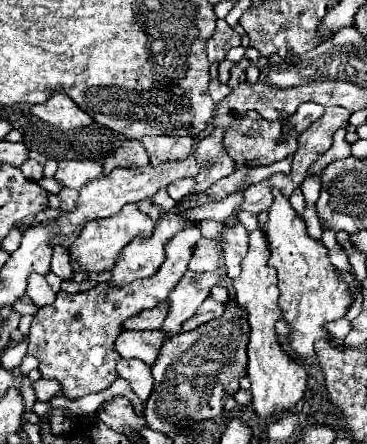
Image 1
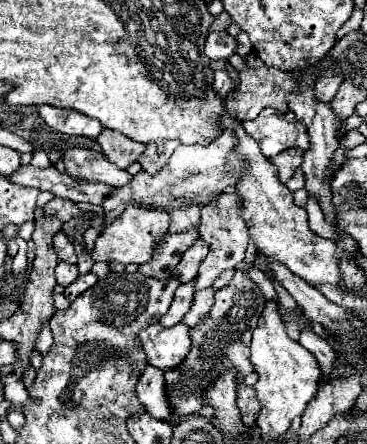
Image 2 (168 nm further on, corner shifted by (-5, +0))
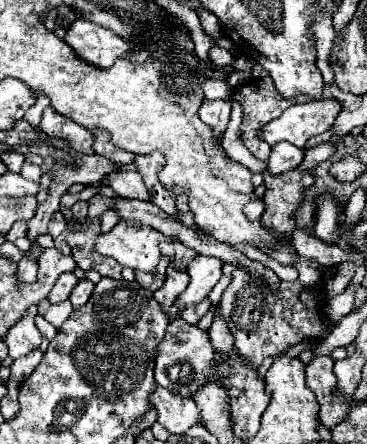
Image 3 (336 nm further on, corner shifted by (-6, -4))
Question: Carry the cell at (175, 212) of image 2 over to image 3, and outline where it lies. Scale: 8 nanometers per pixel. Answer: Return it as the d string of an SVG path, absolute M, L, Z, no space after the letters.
M170 242L170 244L164 244L162 256L166 256L178 270L186 270L188 262L196 256L196 252L186 248L182 242Z

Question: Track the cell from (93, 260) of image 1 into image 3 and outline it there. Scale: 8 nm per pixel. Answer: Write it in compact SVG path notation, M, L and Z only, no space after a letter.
M118 222L110 232L96 238L96 252L114 258L118 264L152 272L160 262L160 242L166 240L164 234L144 226Z

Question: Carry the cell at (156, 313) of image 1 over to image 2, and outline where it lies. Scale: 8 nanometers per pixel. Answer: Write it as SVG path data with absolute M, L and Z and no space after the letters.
M193 282L189 284L181 284L177 290L175 290L175 298L171 302L171 308L167 314L163 314L163 318L159 318L159 324L169 328L169 326L175 326L181 322L181 318L189 312L193 304Z

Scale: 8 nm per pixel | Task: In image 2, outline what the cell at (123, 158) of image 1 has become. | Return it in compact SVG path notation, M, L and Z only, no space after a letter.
M105 128L97 136L97 142L101 144L105 158L119 168L129 168L139 158L139 154L143 154L147 148L145 144L135 142L135 140L123 136L115 130L109 130L109 128Z

